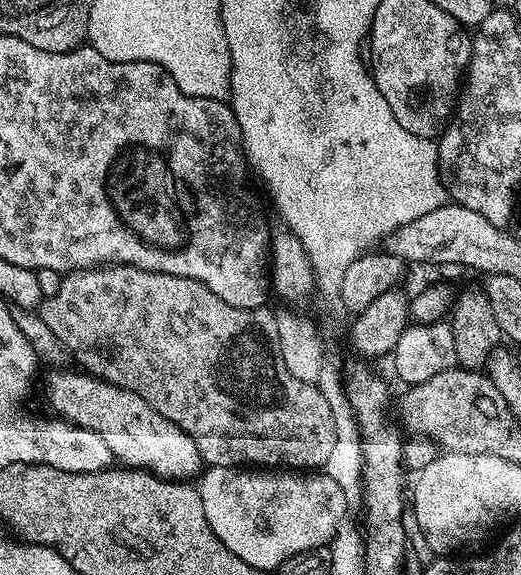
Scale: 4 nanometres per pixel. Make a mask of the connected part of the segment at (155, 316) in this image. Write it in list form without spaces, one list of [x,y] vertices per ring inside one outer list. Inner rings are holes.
[[[116,264],[113,266],[99,266],[97,268],[79,268],[73,272],[65,273],[60,282],[60,290],[56,294],[45,297],[40,305],[40,315],[47,323],[48,329],[56,336],[67,353],[72,357],[79,369],[85,370],[91,376],[97,376],[100,380],[107,380],[110,384],[115,384],[121,388],[132,390],[152,406],[168,422],[180,426],[180,430],[187,433],[191,440],[197,442],[196,448],[210,466],[220,468],[235,467],[234,455],[254,456],[258,448],[254,445],[254,440],[263,440],[266,445],[262,448],[263,465],[270,466],[273,460],[279,460],[279,465],[289,466],[294,470],[322,470],[335,459],[334,447],[338,444],[338,428],[334,425],[334,412],[330,409],[330,404],[326,401],[326,396],[321,392],[321,387],[305,384],[292,374],[284,366],[284,358],[278,349],[278,330],[280,321],[269,312],[269,307],[261,308],[237,308],[228,306],[212,290],[208,290],[200,282],[180,278],[172,274],[160,274],[159,272],[145,272],[143,268],[133,268],[130,264]]]

